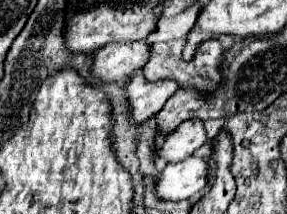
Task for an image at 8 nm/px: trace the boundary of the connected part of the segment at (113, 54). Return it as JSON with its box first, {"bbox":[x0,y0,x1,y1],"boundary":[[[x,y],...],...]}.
{"bbox":[92,40,150,82],"boundary":[[[148,40],[110,42],[108,46],[96,52],[92,76],[102,82],[114,82],[142,70],[148,58],[150,58]]]}

